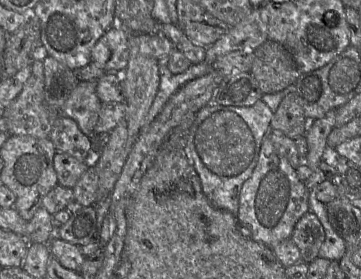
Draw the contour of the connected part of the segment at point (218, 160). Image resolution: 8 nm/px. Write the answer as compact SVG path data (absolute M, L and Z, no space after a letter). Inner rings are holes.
M262 100L252 106L208 104L198 111L185 150L200 178L203 193L213 206L237 216L241 188L258 163L273 113Z

